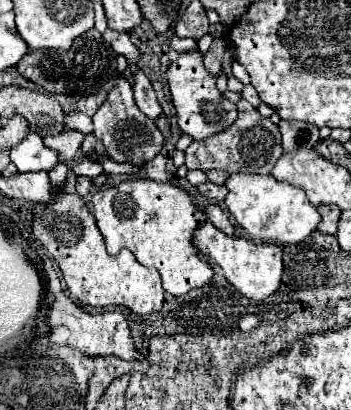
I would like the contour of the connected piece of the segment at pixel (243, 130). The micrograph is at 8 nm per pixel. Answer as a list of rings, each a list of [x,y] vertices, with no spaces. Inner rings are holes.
[[[238,101],[238,119],[224,129],[224,133],[212,135],[204,141],[192,141],[186,153],[186,167],[188,169],[224,169],[228,173],[260,173],[266,175],[272,171],[278,157],[284,153],[280,145],[280,131],[278,125],[274,125],[270,119],[262,117],[256,107],[252,107],[248,101]]]

